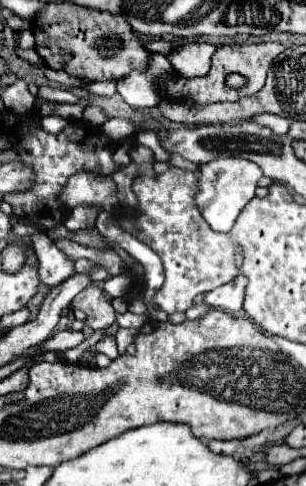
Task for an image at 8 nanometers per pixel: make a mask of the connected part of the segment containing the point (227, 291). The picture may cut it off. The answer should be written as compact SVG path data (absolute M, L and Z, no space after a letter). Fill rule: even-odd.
M239 274L235 280L211 290L205 296L205 304L209 304L211 308L217 308L217 310L225 310L225 312L237 314L243 308L245 288L247 288L247 278L243 274Z

